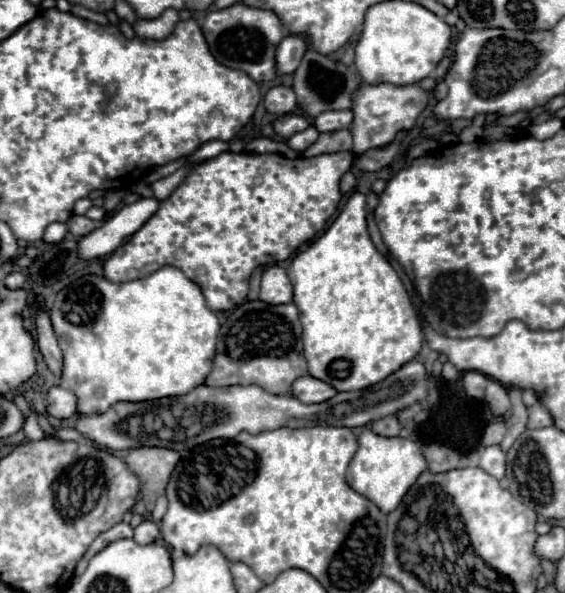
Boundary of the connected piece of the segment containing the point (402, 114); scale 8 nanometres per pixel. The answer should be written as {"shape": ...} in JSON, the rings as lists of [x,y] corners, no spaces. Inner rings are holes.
{"shape":[[[361,83],[361,89],[357,89],[357,97],[353,97],[353,113],[355,113],[355,131],[351,129],[353,153],[361,155],[373,147],[385,147],[393,141],[397,131],[413,129],[413,123],[417,121],[419,113],[427,107],[427,101],[429,93],[423,91],[419,85]]]}

